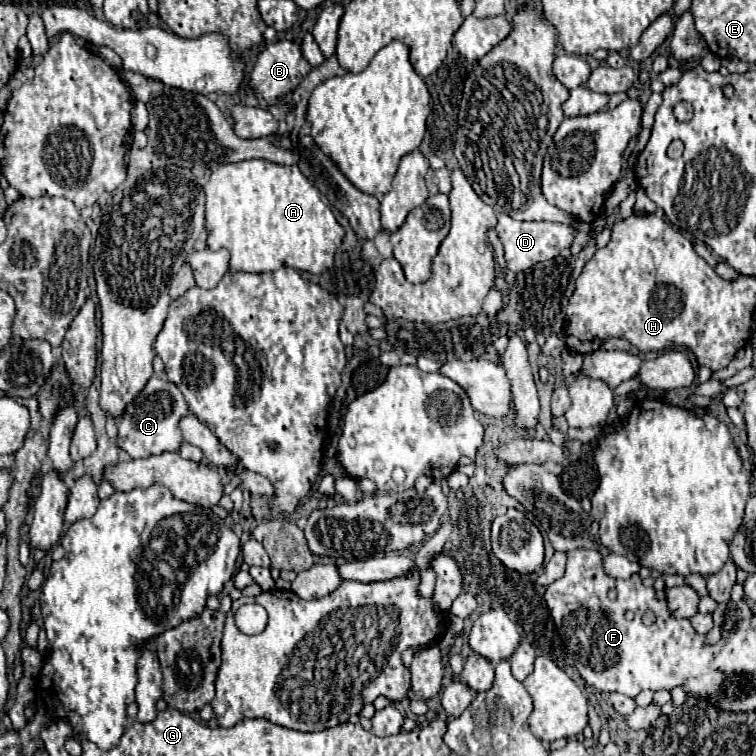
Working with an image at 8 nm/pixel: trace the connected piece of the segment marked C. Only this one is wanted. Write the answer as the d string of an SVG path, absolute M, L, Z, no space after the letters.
M153 376L143 392L135 398L135 402L125 410L119 420L119 438L117 446L123 448L131 458L149 458L153 454L177 452L183 444L183 436L179 430L179 420L189 414L189 406L177 388L177 384L169 380L161 380Z

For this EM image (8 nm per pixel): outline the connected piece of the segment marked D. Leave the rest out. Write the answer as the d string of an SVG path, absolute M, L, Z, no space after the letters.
M499 214L499 222L497 222L497 236L503 244L505 250L505 260L511 272L523 272L527 268L531 268L537 262L545 262L549 258L559 256L559 252L563 248L569 248L577 230L585 230L589 232L587 224L555 224L555 222L517 222L513 218L509 218L507 214Z

